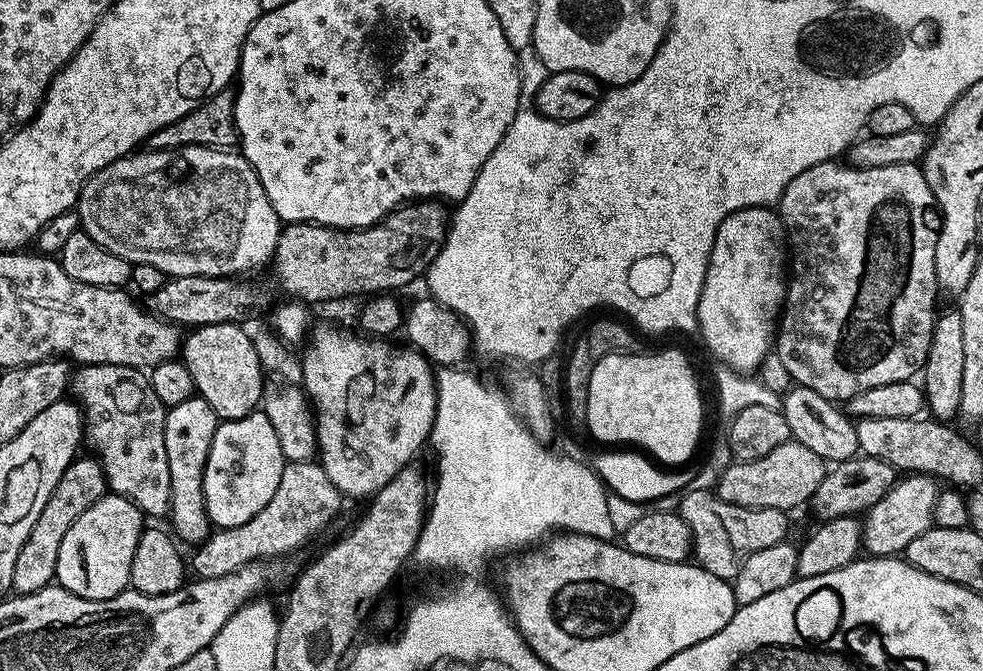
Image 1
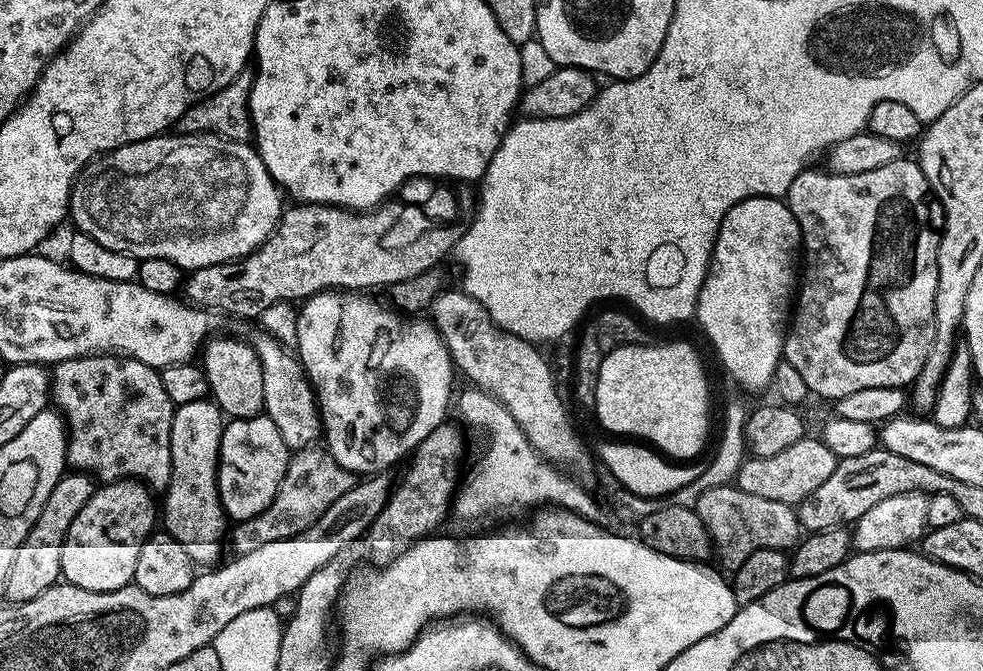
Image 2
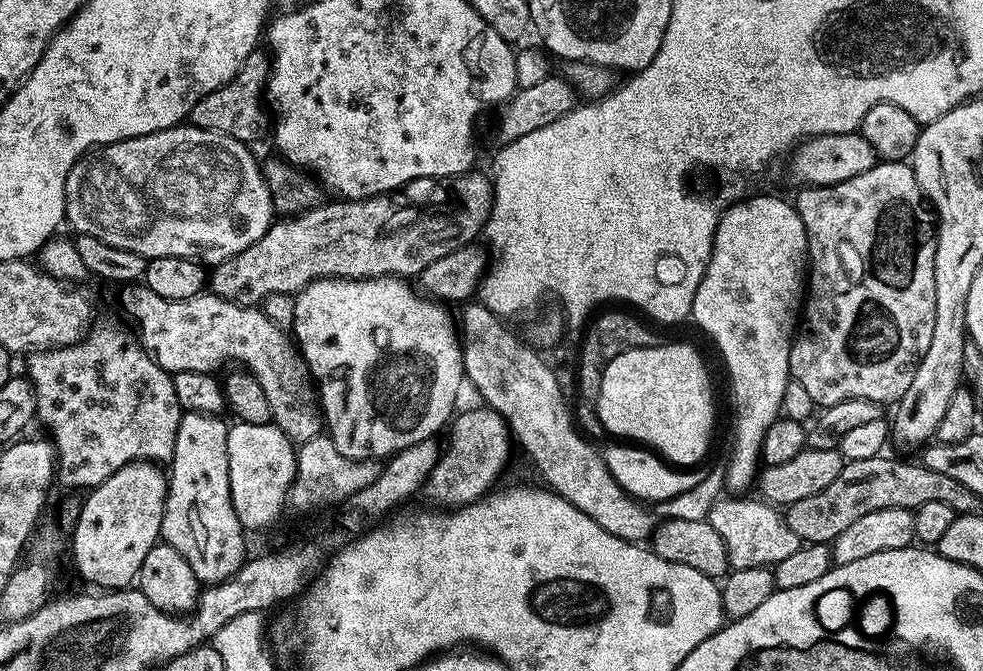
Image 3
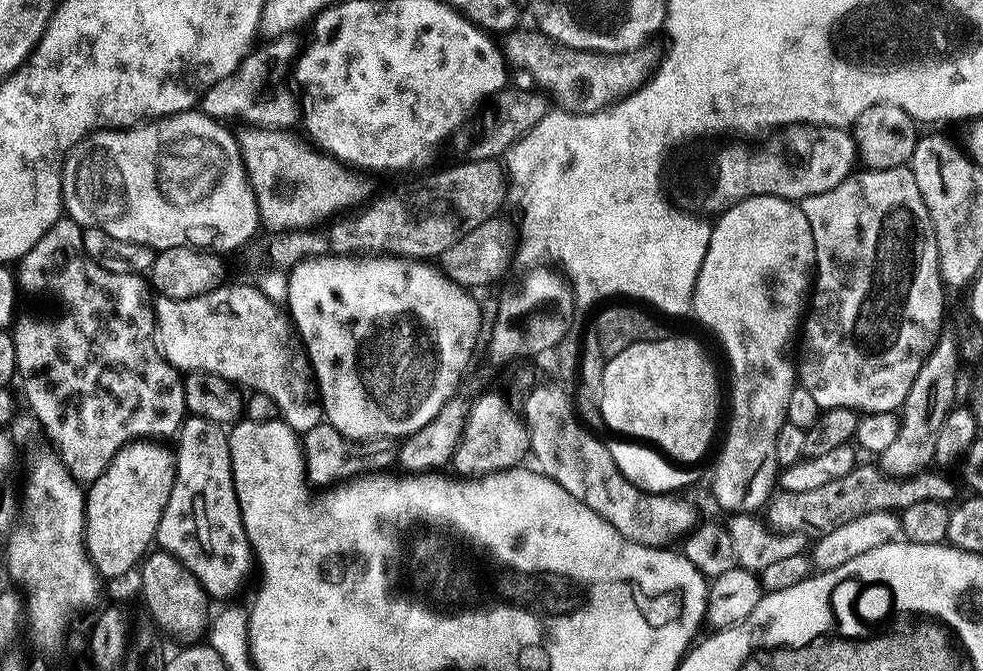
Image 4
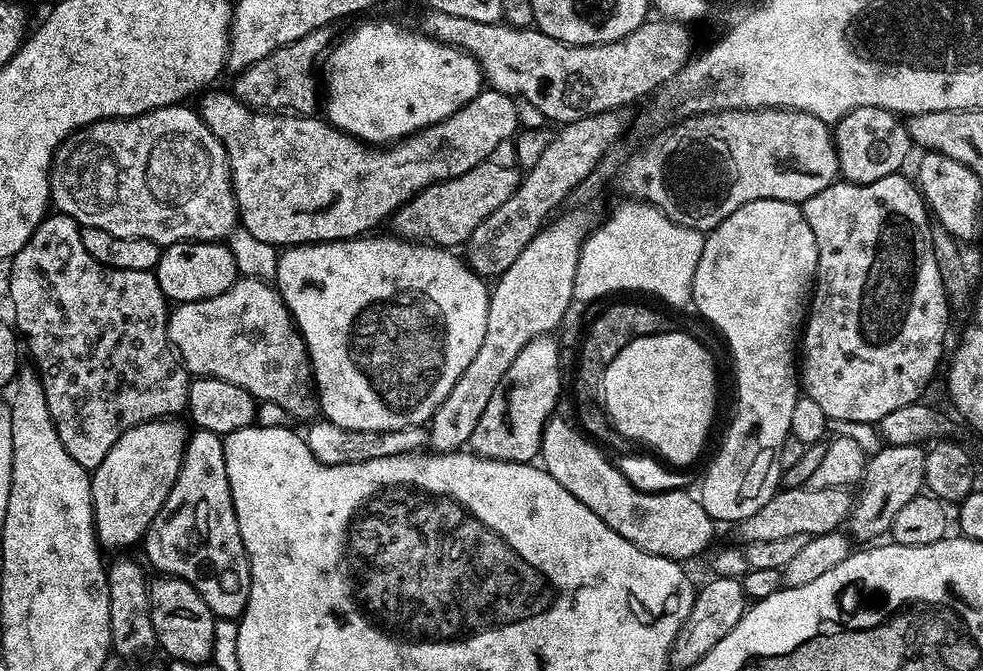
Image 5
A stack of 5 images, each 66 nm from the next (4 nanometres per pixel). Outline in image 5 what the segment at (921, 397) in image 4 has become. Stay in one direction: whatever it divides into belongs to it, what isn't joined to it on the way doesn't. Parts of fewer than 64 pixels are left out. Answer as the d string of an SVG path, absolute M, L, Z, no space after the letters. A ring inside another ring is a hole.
M907 444L906 446L884 446L877 456L869 455L864 466L864 478L862 487L855 493L852 506L852 515L846 521L847 531L853 541L868 540L864 542L876 542L881 539L880 535L891 529L898 510L910 502L910 498L921 495L925 491L924 475L926 474L925 449L920 444Z

